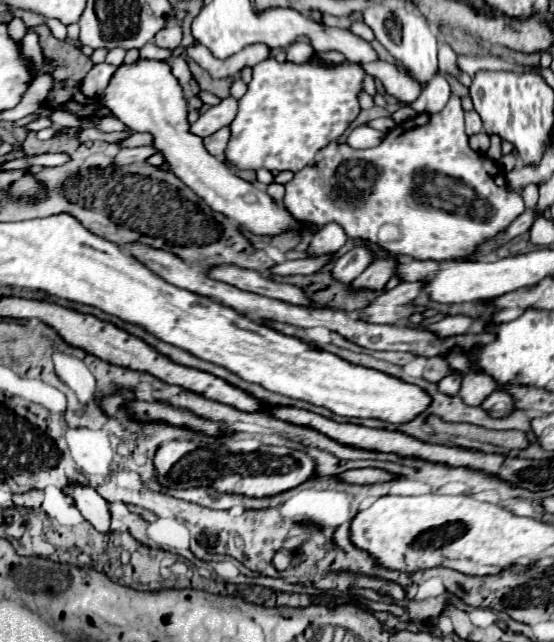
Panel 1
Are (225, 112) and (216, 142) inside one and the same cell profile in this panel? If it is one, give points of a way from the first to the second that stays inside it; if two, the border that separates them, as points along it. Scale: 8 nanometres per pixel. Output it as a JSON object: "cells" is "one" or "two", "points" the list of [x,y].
{"cells":"two","points":[[203,138],[208,137],[208,135],[212,135],[212,133],[216,133],[216,131],[218,131],[218,129],[222,129],[222,127],[229,127]]}

